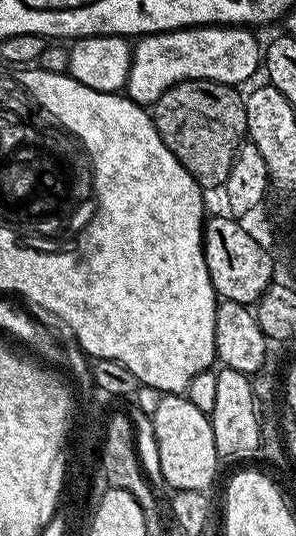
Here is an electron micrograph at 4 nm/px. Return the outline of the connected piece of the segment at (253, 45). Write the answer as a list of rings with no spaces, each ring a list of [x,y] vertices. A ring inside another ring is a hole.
[[[196,25],[189,29],[169,29],[167,33],[147,33],[133,42],[132,67],[125,92],[143,107],[153,106],[164,91],[181,81],[215,81],[242,87],[259,72],[264,49],[249,28],[241,25]]]

